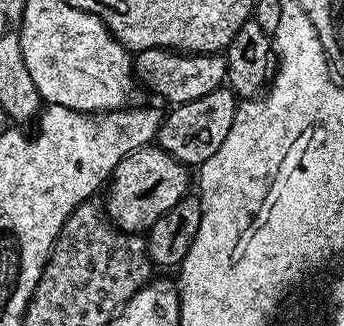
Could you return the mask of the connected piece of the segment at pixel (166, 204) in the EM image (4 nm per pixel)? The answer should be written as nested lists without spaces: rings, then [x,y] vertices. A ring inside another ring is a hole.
[[[155,143],[144,145],[138,151],[126,155],[126,159],[122,159],[122,163],[118,163],[118,167],[113,171],[106,189],[108,220],[126,233],[143,234],[151,229],[154,222],[162,219],[162,215],[166,215],[166,211],[170,211],[174,203],[189,196],[188,173],[189,166],[171,157]]]

